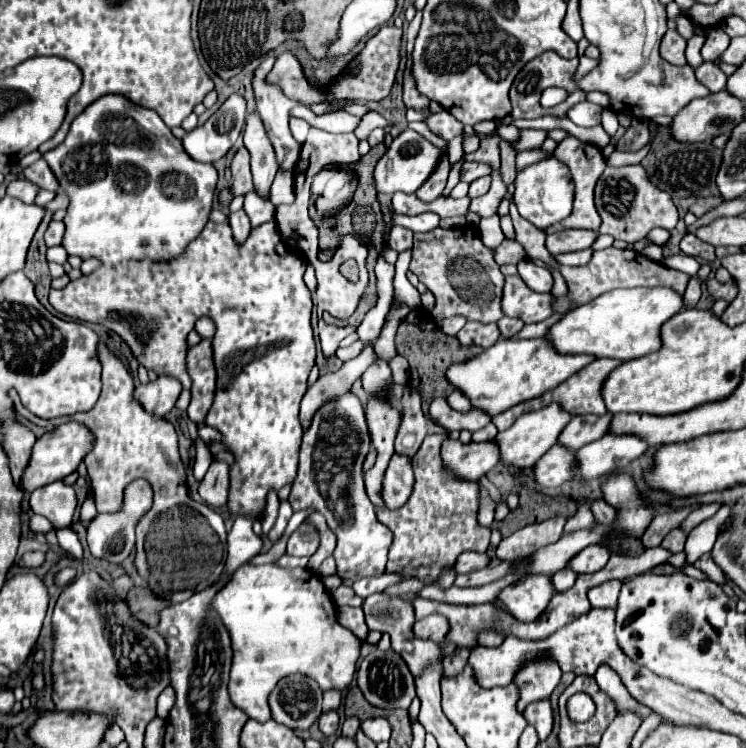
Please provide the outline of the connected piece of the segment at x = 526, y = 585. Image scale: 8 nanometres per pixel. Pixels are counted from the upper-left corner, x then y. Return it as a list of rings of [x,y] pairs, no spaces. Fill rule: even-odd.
[[[536,575],[536,579],[524,579],[524,583],[516,583],[516,587],[502,591],[500,601],[518,621],[534,621],[544,613],[552,595],[552,581],[544,579],[544,575]]]

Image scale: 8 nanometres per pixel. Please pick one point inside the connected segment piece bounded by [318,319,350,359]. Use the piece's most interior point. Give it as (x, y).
(330, 336)

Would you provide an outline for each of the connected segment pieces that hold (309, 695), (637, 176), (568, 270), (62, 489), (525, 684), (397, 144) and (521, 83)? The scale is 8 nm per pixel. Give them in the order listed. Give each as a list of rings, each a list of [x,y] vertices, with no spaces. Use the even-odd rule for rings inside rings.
[[[290,675],[274,687],[268,705],[276,723],[308,729],[322,713],[322,691],[310,677]]]
[[[622,165],[622,167],[606,167],[600,175],[594,201],[598,215],[602,217],[602,229],[610,233],[614,239],[622,239],[626,243],[634,243],[650,233],[654,227],[662,227],[672,231],[678,223],[678,211],[672,203],[672,197],[666,191],[660,191],[648,177],[642,165]]]
[[[608,247],[604,251],[594,251],[592,261],[586,267],[560,267],[560,273],[562,273],[562,277],[566,279],[566,283],[570,287],[568,297],[554,299],[556,311],[560,311],[560,313],[568,311],[572,305],[590,303],[596,295],[602,295],[602,293],[612,291],[612,289],[662,287],[664,285],[664,287],[672,287],[674,291],[684,293],[684,289],[686,289],[690,280],[690,275],[664,267],[662,263],[650,261],[642,253],[636,253],[636,251],[630,251],[630,249],[614,249],[614,247]]]
[[[64,481],[50,483],[48,487],[40,487],[30,495],[30,507],[36,515],[46,517],[58,529],[70,527],[76,511],[76,493]]]
[[[530,663],[516,675],[516,683],[520,687],[520,701],[518,701],[518,711],[524,711],[526,705],[532,701],[548,699],[556,685],[560,683],[562,671],[556,667],[556,663]]]
[[[406,129],[402,131],[390,145],[390,149],[384,153],[384,157],[380,159],[380,163],[376,165],[374,171],[374,179],[376,179],[376,189],[378,193],[396,193],[396,191],[404,191],[404,193],[414,193],[418,191],[424,181],[436,171],[438,163],[442,161],[442,157],[446,149],[440,149],[436,145],[432,145],[428,139],[424,139],[420,133]]]
[[[546,51],[538,57],[534,57],[532,61],[528,61],[522,71],[518,73],[512,89],[510,89],[510,99],[512,99],[512,115],[516,119],[524,117],[524,119],[536,119],[536,117],[542,117],[544,115],[544,109],[540,107],[540,95],[544,89],[552,87],[552,85],[568,85],[568,91],[570,91],[570,97],[568,97],[568,107],[578,103],[578,101],[584,101],[586,99],[586,93],[580,91],[576,87],[576,81],[572,81],[572,75],[578,67],[578,59],[564,59],[560,57],[556,51]]]

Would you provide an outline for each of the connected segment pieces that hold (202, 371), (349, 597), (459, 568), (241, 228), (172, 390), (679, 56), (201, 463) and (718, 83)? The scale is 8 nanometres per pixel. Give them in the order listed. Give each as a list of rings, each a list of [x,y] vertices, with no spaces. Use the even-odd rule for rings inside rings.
[[[202,339],[196,347],[190,347],[186,361],[188,361],[188,373],[192,377],[192,401],[188,407],[188,417],[196,423],[202,423],[206,419],[208,409],[212,407],[216,391],[212,339]]]
[[[340,587],[338,591],[334,591],[332,595],[332,601],[336,607],[344,607],[344,605],[350,605],[350,607],[362,607],[364,599],[360,599],[350,587]]]
[[[464,553],[460,555],[460,559],[456,561],[456,573],[472,573],[476,569],[482,569],[482,567],[488,567],[490,563],[490,557],[486,553]]]
[[[238,211],[238,213],[232,213],[232,215],[230,215],[230,227],[232,227],[234,241],[236,241],[238,245],[248,239],[248,235],[250,235],[250,223],[248,223],[244,211]]]
[[[160,375],[156,381],[140,385],[136,389],[136,399],[142,403],[142,407],[148,413],[162,417],[174,407],[180,393],[182,393],[182,383],[176,377]]]
[[[668,31],[662,39],[660,55],[664,55],[664,59],[672,65],[686,65],[688,61],[684,49],[686,49],[686,39],[678,31]]]
[[[197,440],[193,445],[196,450],[195,461],[192,467],[193,475],[198,481],[201,481],[211,465],[212,454],[202,440]]]
[[[702,63],[700,67],[694,69],[696,71],[696,79],[706,85],[712,93],[718,93],[726,87],[728,77],[724,75],[724,71],[718,67],[718,63]]]

